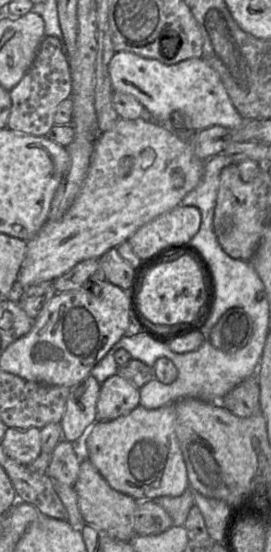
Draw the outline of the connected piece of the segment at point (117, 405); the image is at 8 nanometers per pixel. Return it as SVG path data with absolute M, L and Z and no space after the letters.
M118 374L101 384L97 420L110 421L128 414L140 404L140 388Z

